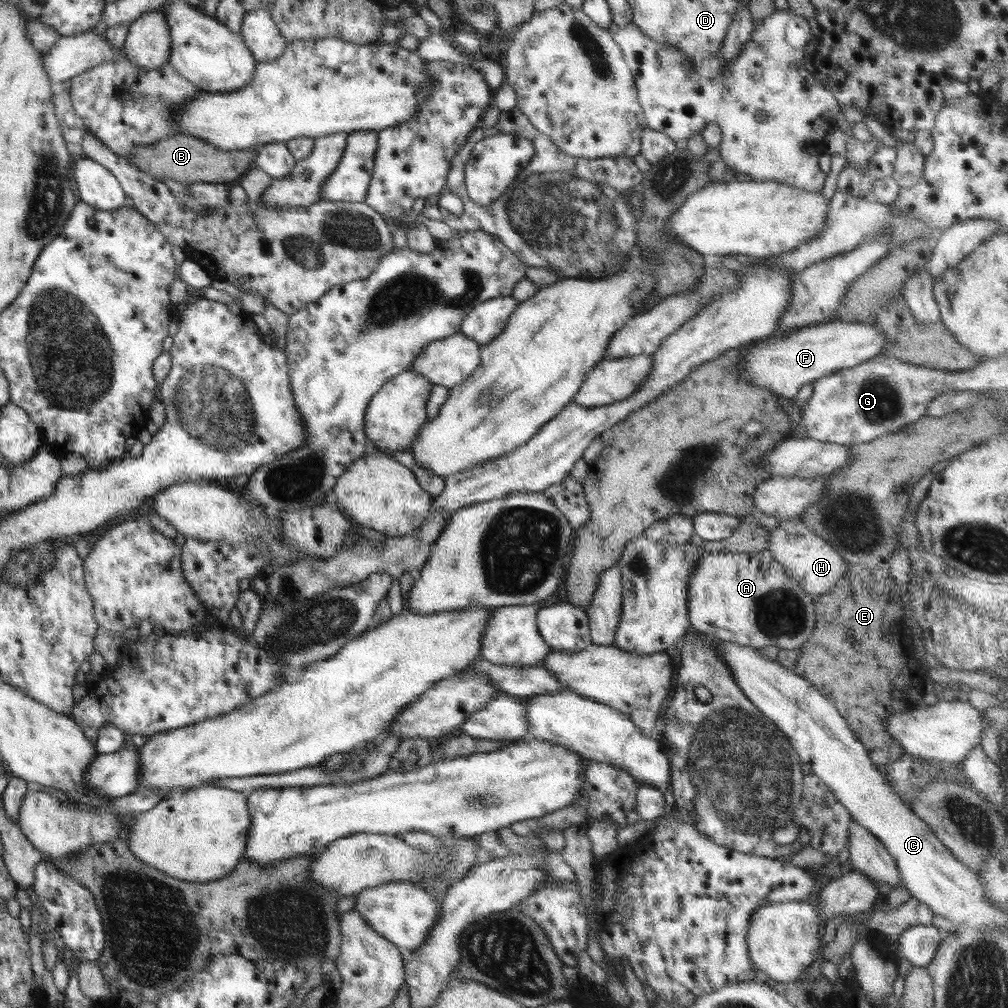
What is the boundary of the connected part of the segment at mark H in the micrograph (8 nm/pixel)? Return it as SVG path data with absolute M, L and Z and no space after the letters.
M798 519L780 522L776 528L769 529L766 549L770 549L774 559L782 563L782 568L786 569L786 575L791 577L794 584L802 586L806 593L815 597L830 592L848 572L848 561L826 539L810 531Z

